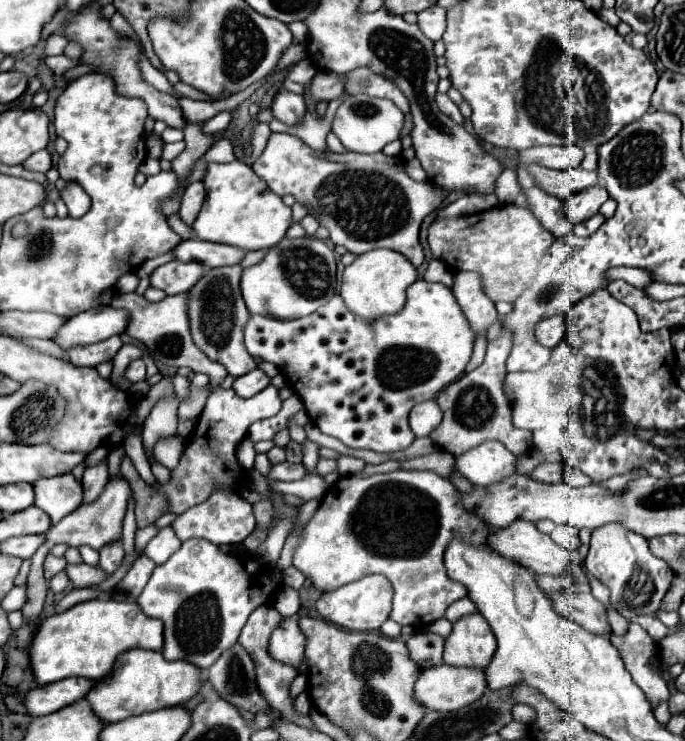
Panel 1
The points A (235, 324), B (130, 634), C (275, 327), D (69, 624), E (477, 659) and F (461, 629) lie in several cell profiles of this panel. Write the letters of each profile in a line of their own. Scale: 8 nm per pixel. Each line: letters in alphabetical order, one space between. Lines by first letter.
A
B D
C
E F

